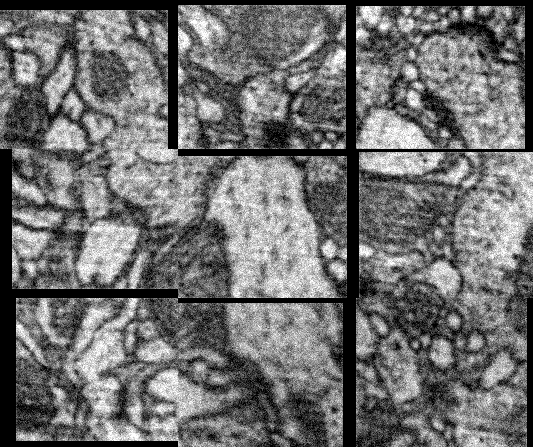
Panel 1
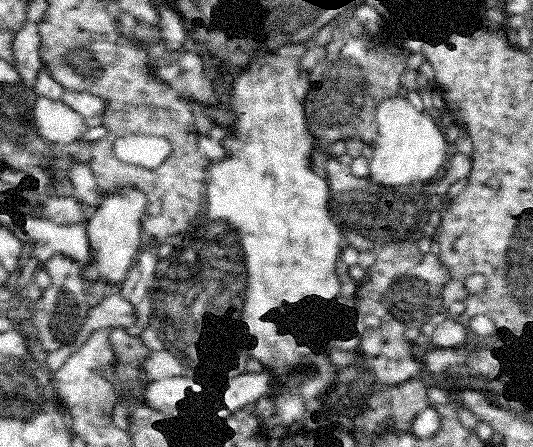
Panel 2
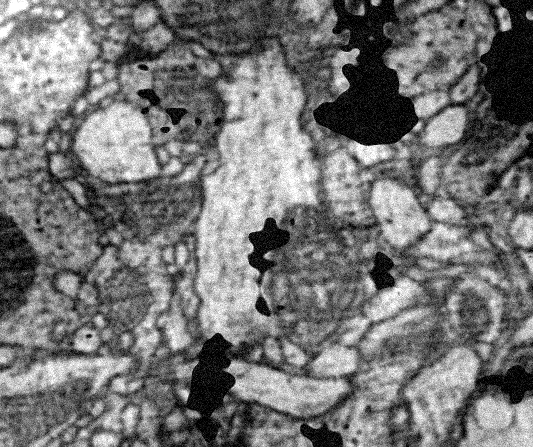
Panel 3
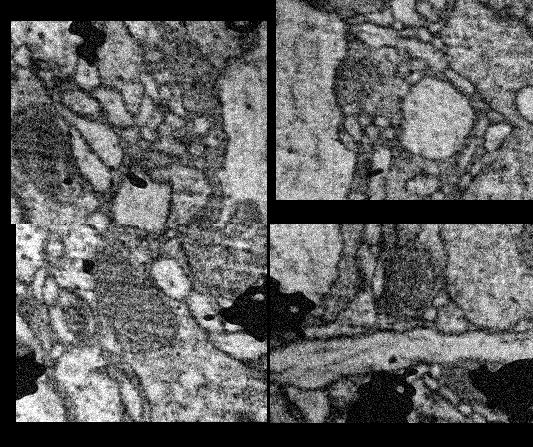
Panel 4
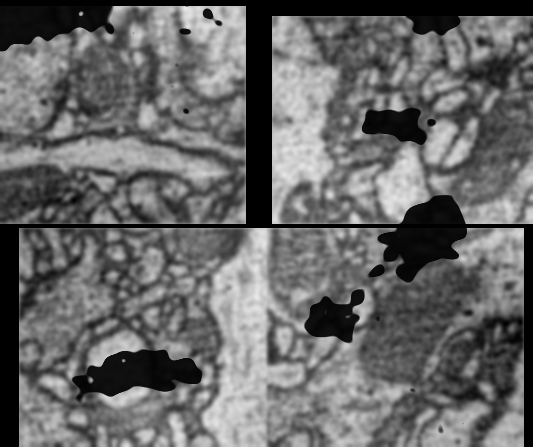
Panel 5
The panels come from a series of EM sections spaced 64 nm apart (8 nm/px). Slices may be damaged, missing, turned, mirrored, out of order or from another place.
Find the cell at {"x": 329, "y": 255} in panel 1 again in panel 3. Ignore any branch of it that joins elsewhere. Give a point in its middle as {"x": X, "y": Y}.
{"x": 183, "y": 255}

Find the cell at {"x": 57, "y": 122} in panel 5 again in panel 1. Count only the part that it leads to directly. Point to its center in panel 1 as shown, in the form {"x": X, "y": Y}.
{"x": 439, "y": 353}

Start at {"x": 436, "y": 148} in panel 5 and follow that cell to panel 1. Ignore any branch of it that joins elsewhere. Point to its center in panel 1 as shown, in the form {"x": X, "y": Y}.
{"x": 59, "y": 146}

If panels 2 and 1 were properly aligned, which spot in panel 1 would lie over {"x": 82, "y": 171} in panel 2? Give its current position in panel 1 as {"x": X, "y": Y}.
{"x": 100, "y": 176}

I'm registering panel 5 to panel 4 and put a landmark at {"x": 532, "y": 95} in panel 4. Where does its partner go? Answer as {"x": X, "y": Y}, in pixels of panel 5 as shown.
{"x": 27, "y": 346}

